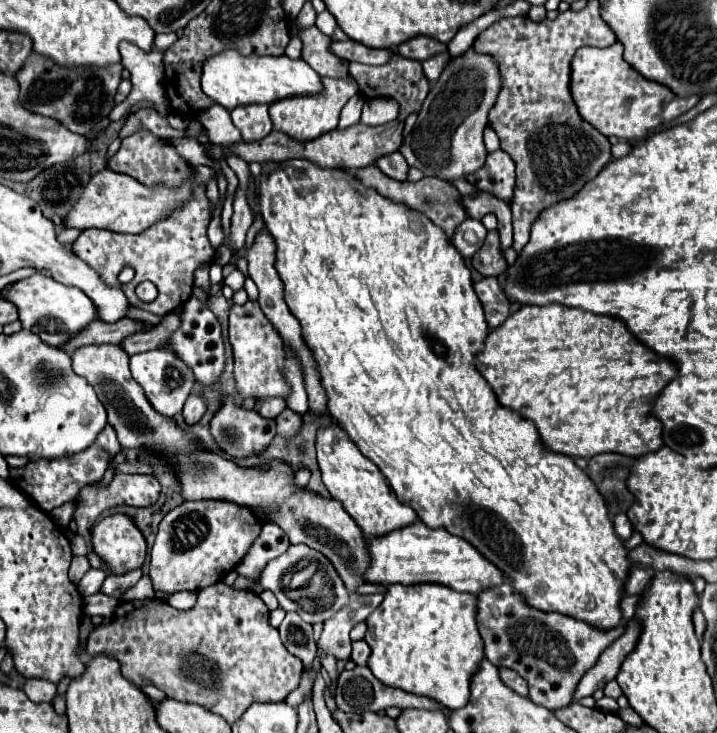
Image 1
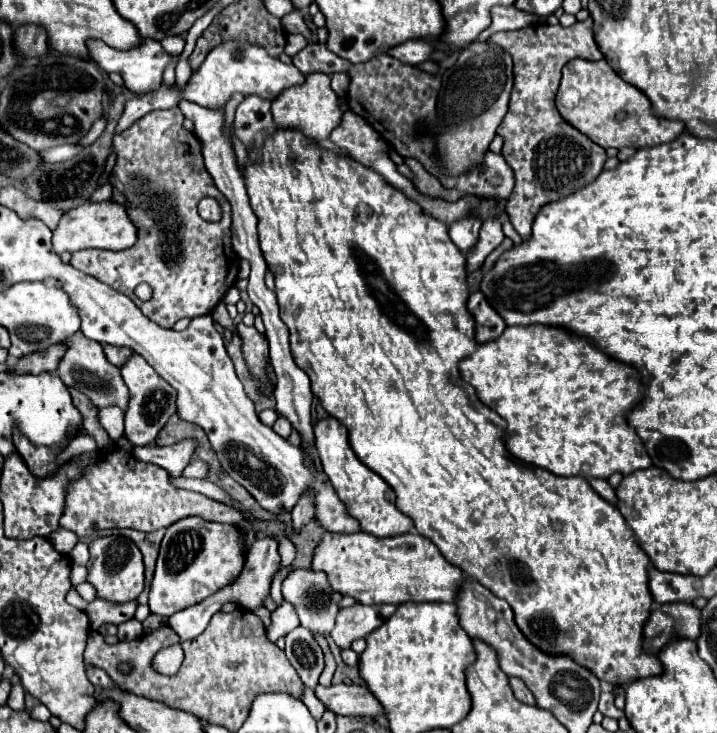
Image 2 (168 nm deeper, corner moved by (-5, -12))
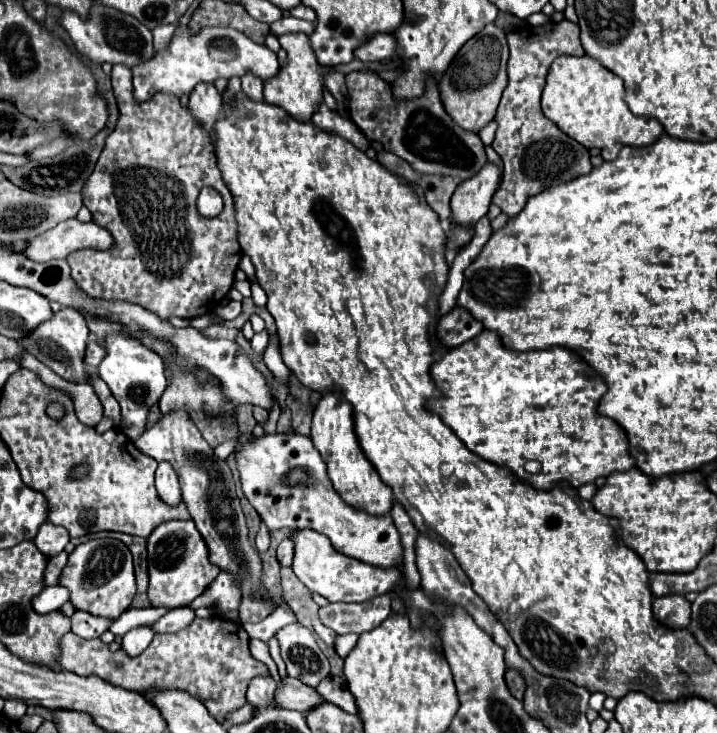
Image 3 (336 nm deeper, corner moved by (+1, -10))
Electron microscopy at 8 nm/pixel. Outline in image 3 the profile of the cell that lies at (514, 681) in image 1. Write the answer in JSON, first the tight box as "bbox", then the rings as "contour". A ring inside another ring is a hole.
{"bbox":[506,670,526,700],"contour":[[[508,670],[506,672],[506,684],[508,684],[508,690],[514,698],[522,700],[524,698],[524,690],[526,690],[526,684],[524,684],[524,678],[520,676],[518,670]]]}

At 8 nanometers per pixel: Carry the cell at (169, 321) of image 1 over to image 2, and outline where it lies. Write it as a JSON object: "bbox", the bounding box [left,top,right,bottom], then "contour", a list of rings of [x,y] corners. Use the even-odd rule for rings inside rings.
{"bbox":[104,346,132,366],"contour":[[[104,346],[104,356],[108,358],[110,364],[120,366],[120,364],[124,364],[124,360],[126,360],[128,356],[132,356],[132,350],[128,350],[128,348],[118,348],[118,346]]]}

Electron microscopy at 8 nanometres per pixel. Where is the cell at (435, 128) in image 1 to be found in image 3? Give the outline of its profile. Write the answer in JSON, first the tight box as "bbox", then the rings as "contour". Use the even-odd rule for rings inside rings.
{"bbox":[438,24,508,132],"contour":[[[488,24],[482,32],[478,32],[460,48],[460,52],[450,62],[448,70],[438,80],[444,110],[454,120],[456,126],[468,132],[478,132],[480,128],[484,128],[494,120],[500,96],[508,84],[506,64],[508,64],[506,32],[500,30],[496,24]]]}

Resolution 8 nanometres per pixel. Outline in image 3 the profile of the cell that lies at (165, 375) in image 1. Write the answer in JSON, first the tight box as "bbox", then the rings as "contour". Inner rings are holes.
{"bbox":[98,336,166,440],"contour":[[[116,336],[116,338],[106,338],[104,340],[106,348],[106,358],[98,366],[100,378],[110,386],[114,398],[120,402],[122,408],[122,418],[124,426],[120,428],[130,440],[136,440],[144,434],[146,422],[148,422],[148,412],[152,406],[160,402],[162,392],[166,390],[166,376],[164,376],[164,364],[158,354],[154,354],[150,348],[126,338],[126,336]]]}

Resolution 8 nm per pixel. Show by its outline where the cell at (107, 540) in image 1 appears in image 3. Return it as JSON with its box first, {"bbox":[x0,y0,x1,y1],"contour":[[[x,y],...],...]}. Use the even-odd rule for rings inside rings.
{"bbox":[60,538,134,620],"contour":[[[114,538],[88,540],[68,556],[68,564],[60,576],[60,584],[70,590],[70,602],[76,610],[86,610],[96,616],[116,620],[124,610],[128,610],[134,594],[134,566],[128,546]]]}

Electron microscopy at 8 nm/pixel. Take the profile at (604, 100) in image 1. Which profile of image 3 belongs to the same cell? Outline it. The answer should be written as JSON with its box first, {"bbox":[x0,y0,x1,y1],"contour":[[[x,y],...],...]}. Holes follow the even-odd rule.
{"bbox":[542,56,664,148],"contour":[[[560,56],[550,66],[546,88],[542,94],[542,112],[570,138],[586,148],[610,148],[620,142],[624,146],[650,146],[664,130],[656,118],[634,116],[624,100],[624,82],[590,56]]]}

